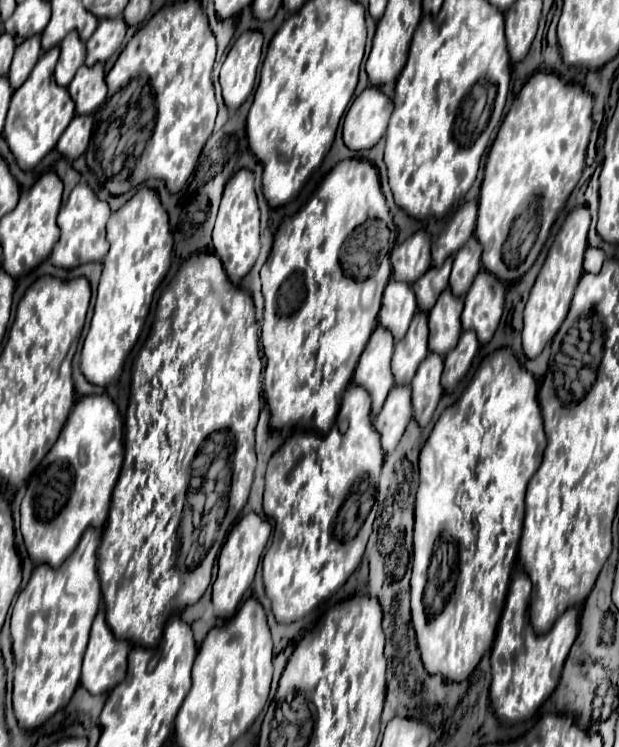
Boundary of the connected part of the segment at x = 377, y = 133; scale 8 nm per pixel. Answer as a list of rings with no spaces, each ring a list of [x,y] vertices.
[[[365,89],[349,107],[343,123],[343,141],[353,151],[371,149],[387,131],[393,101],[379,89]]]

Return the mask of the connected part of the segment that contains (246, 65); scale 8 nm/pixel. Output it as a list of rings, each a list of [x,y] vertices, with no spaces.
[[[259,31],[243,33],[231,47],[221,67],[221,89],[229,111],[239,109],[255,87],[257,67],[261,63],[263,35]]]

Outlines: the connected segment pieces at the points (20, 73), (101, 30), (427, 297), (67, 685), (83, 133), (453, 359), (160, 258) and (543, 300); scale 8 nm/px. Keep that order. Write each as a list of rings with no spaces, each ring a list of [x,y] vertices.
[[[39,35],[27,39],[23,45],[15,49],[15,57],[13,57],[11,71],[9,71],[11,89],[19,89],[25,83],[25,77],[29,77],[29,73],[33,71],[33,65],[37,65],[39,53],[41,53]]]
[[[101,19],[91,39],[87,41],[87,65],[105,63],[123,43],[127,25],[123,19]]]
[[[447,259],[443,263],[443,267],[439,267],[439,269],[431,267],[429,273],[425,273],[425,277],[421,277],[419,281],[413,283],[419,311],[429,313],[429,309],[433,309],[437,297],[443,293],[443,289],[447,289],[449,273],[451,273],[451,261],[453,259]]]
[[[89,529],[73,555],[59,567],[35,567],[27,587],[19,593],[11,615],[15,655],[13,709],[21,729],[37,729],[63,709],[81,677],[81,659],[89,641],[89,629],[101,603],[97,575],[97,547],[101,533]]]
[[[91,115],[73,117],[73,121],[69,123],[69,129],[65,129],[65,133],[61,135],[61,141],[57,143],[57,151],[67,161],[75,161],[77,157],[81,157],[87,151],[91,131],[93,131],[93,117]]]
[[[463,331],[457,347],[451,353],[447,353],[447,357],[445,357],[445,369],[443,369],[441,385],[447,393],[453,393],[455,387],[459,385],[459,381],[467,375],[475,355],[477,355],[477,349],[479,349],[477,335]]]
[[[141,189],[115,211],[107,223],[107,241],[111,249],[103,261],[95,315],[81,349],[81,373],[93,385],[107,387],[123,373],[123,363],[137,343],[151,309],[153,295],[171,267],[173,235],[167,213],[151,189]]]
[[[579,207],[569,213],[561,231],[557,233],[553,247],[541,267],[541,273],[531,289],[529,301],[525,305],[525,327],[523,327],[523,351],[527,359],[535,359],[545,345],[551,341],[549,335],[559,331],[561,323],[569,313],[569,305],[575,293],[575,287],[583,275],[583,255],[587,249],[587,233],[589,233],[591,213],[587,207]]]

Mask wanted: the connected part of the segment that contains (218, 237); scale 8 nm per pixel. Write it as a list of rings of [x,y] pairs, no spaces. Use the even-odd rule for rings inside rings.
[[[241,169],[225,187],[219,215],[217,215],[215,229],[213,229],[213,247],[233,285],[239,285],[239,281],[253,269],[259,257],[259,249],[261,249],[259,205],[257,205],[257,195],[253,189],[253,173],[247,169]]]

